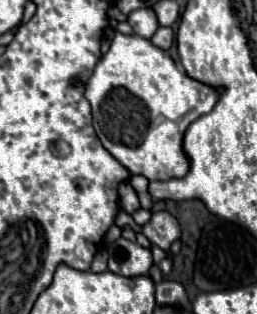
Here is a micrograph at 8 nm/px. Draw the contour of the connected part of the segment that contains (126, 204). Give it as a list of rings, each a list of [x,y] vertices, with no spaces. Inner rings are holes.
[[[126,181],[126,183],[120,183],[118,187],[118,193],[120,193],[120,207],[128,213],[134,213],[138,209],[138,195],[136,191],[132,189],[132,185]]]

